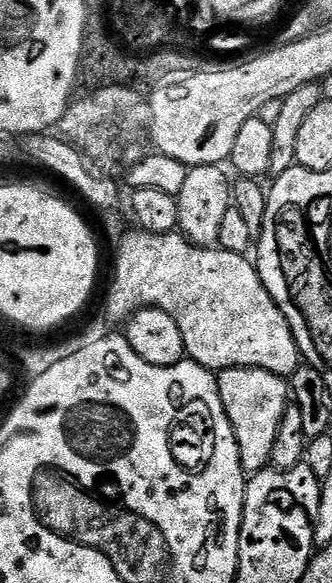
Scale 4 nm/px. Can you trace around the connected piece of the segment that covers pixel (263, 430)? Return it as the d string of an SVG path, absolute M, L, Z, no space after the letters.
M249 366L219 371L216 383L223 417L234 428L238 456L245 475L257 474L271 463L274 436L278 434L278 424L282 424L282 416L290 405L289 383L281 375Z

